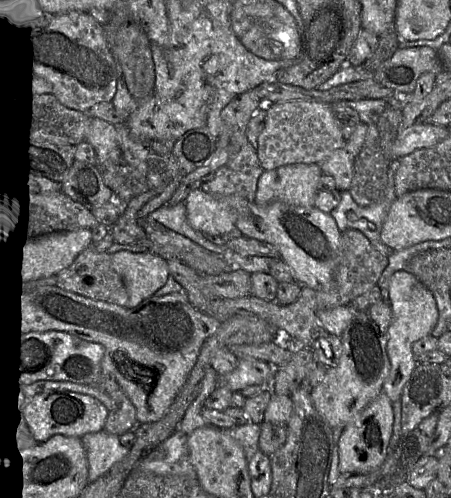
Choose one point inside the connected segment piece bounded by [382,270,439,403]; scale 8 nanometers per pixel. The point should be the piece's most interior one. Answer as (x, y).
(414, 312)

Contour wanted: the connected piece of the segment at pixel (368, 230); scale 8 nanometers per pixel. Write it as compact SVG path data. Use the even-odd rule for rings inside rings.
M394 165L388 168L388 182L385 197L379 203L362 207L352 198L348 191L340 192L340 203L329 214L334 218L341 233L353 229L361 232L371 245L385 256L394 252L385 245L380 237L383 223L392 203L397 198L394 186Z

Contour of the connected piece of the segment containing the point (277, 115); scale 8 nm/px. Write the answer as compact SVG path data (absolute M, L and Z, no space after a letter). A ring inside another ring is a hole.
M292 100L263 104L266 104L265 125L256 148L263 170L295 163L319 164L345 144L343 131L329 103Z

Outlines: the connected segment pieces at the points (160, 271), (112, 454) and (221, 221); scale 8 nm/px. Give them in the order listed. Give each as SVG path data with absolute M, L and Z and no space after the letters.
M119 251L111 254L114 270L121 276L129 300L126 307L138 306L163 287L169 276L167 261L151 252Z
M105 430L86 434L81 438L88 461L88 481L97 480L107 473L130 451L120 444L119 436Z
M201 189L192 190L184 204L189 224L207 237L224 235L236 228L236 213Z

